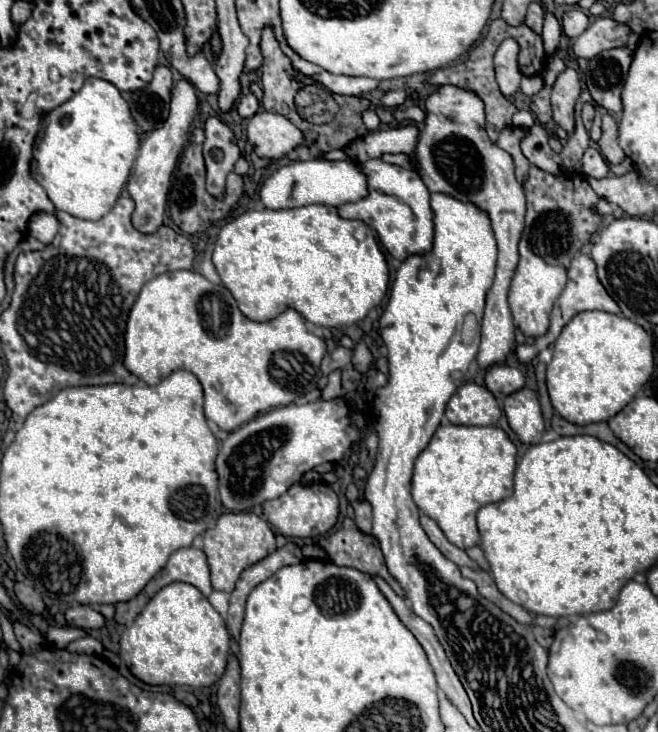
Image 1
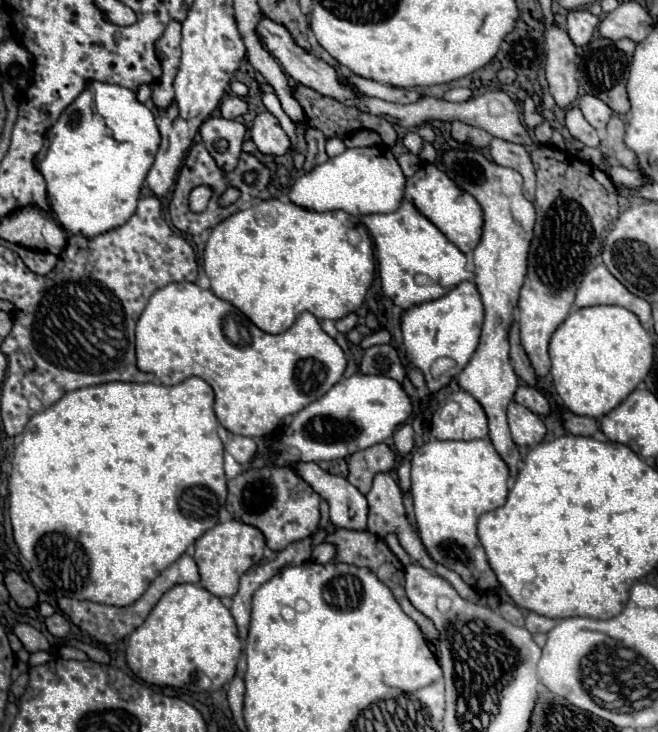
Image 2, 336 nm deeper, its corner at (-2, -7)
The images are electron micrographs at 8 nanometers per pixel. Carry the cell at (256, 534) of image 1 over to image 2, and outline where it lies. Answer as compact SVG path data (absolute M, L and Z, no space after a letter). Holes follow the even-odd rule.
M228 520L228 522L216 524L196 542L194 560L196 560L196 564L200 568L200 576L202 576L200 584L218 598L234 596L238 592L240 576L250 566L254 566L256 562L262 560L264 546L266 546L264 534L250 524L244 524L238 520Z

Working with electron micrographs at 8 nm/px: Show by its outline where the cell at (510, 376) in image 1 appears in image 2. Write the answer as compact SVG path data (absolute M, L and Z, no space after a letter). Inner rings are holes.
M526 384L518 386L518 390L516 390L516 394L514 394L514 400L516 400L518 404L530 408L530 410L536 412L536 414L548 414L548 412L550 412L550 402L548 402L548 398L546 398L542 392L538 392L536 388L530 388L530 386L526 386Z

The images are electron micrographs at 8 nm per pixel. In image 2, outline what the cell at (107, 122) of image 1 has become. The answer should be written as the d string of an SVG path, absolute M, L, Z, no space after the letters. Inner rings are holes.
M88 82L86 90L50 128L50 146L38 164L48 184L48 202L64 230L98 236L136 212L138 196L160 144L154 114L136 100L136 92L106 82Z

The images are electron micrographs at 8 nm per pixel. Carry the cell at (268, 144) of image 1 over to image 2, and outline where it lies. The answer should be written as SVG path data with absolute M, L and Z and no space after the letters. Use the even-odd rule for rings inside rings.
M258 114L252 124L250 124L250 136L256 144L256 148L262 154L270 154L270 156L284 156L286 152L292 150L292 142L286 136L286 132L282 130L282 126L278 124L278 120L270 114Z

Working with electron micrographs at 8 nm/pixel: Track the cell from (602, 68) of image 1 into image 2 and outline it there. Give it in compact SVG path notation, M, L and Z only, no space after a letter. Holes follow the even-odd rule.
M594 38L582 48L580 56L580 68L578 68L578 84L586 90L586 94L592 94L600 98L604 104L608 104L616 114L626 114L630 110L630 102L626 96L626 82L628 82L628 68L634 56L636 44L632 40L604 40Z

